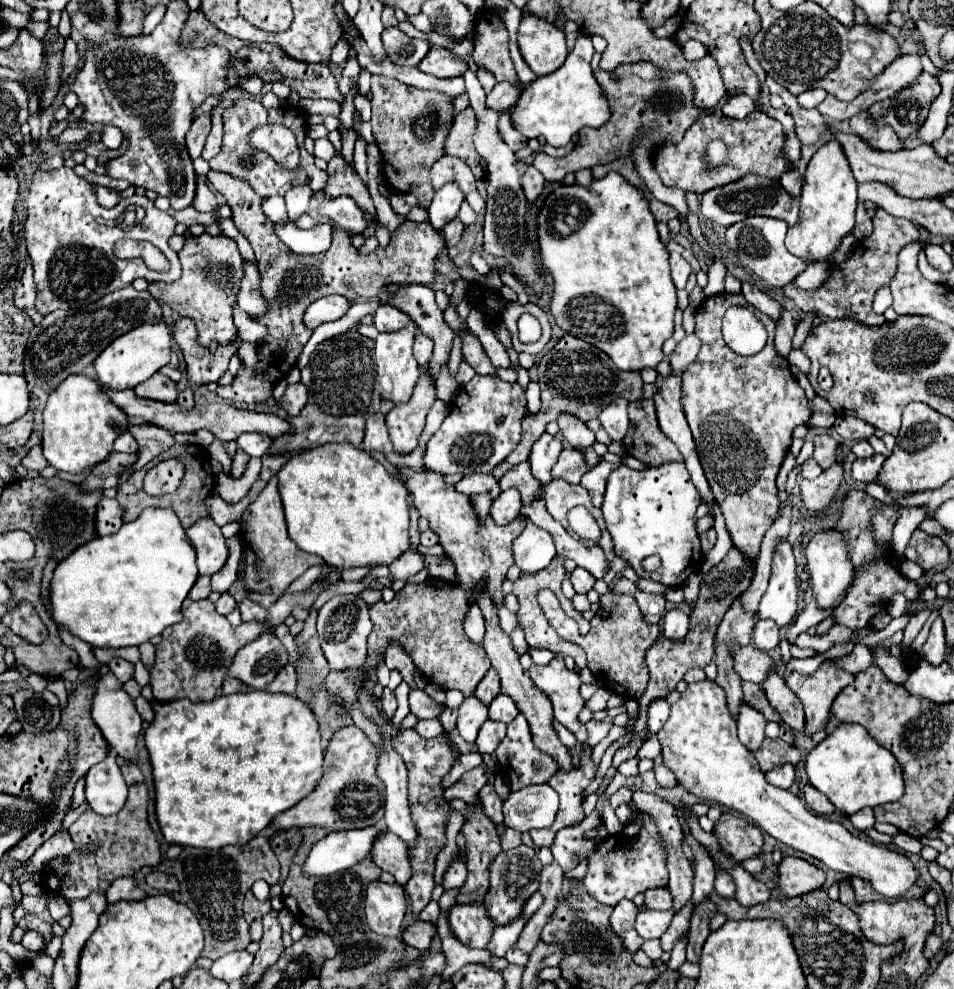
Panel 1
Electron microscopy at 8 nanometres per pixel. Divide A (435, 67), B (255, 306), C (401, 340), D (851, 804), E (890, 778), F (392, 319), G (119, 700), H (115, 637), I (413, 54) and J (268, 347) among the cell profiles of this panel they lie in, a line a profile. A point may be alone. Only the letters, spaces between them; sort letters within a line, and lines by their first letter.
A
B
C
D E
F
G
H
I
J

